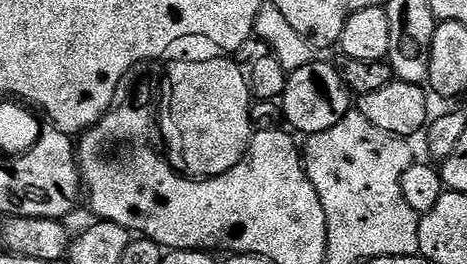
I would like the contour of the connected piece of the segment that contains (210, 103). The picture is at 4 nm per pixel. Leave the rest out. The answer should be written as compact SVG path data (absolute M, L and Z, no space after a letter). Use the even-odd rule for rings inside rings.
M232 58L197 67L175 65L173 69L173 95L169 115L165 115L165 133L175 165L197 175L219 173L223 169L227 171L229 165L233 165L235 159L242 155L247 129L253 125L253 94L248 76L243 67ZM193 85L197 85L197 91Z

